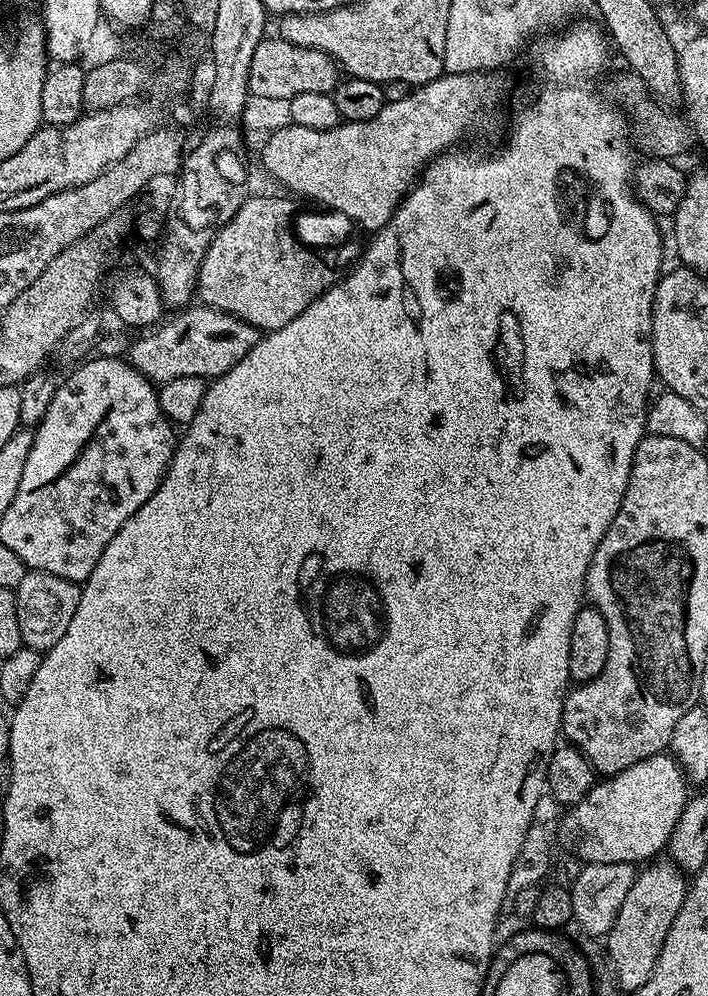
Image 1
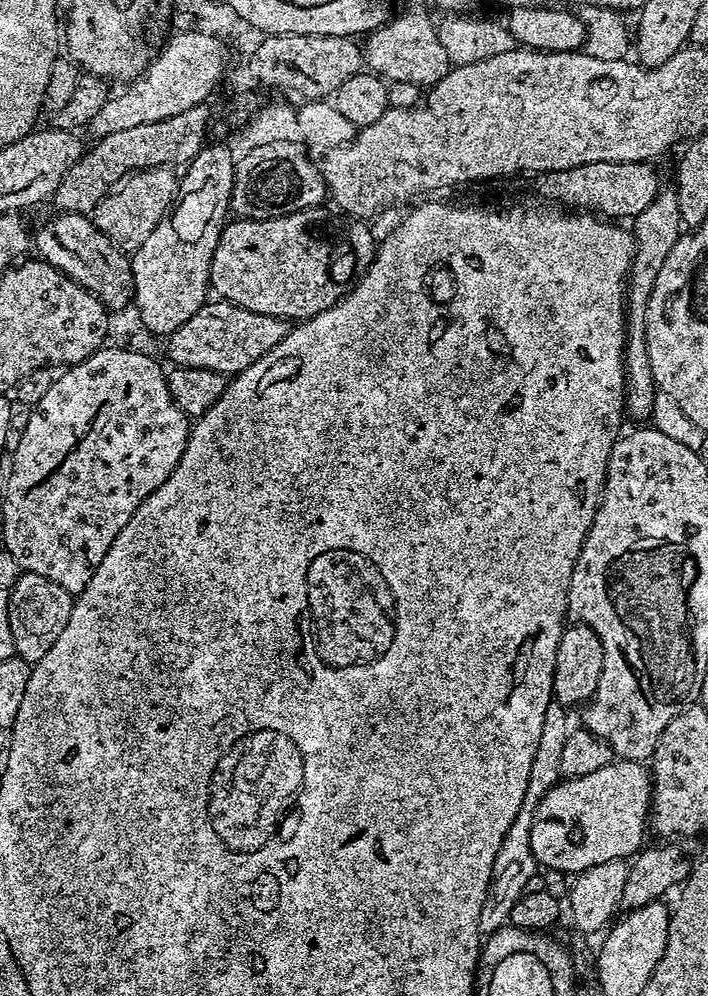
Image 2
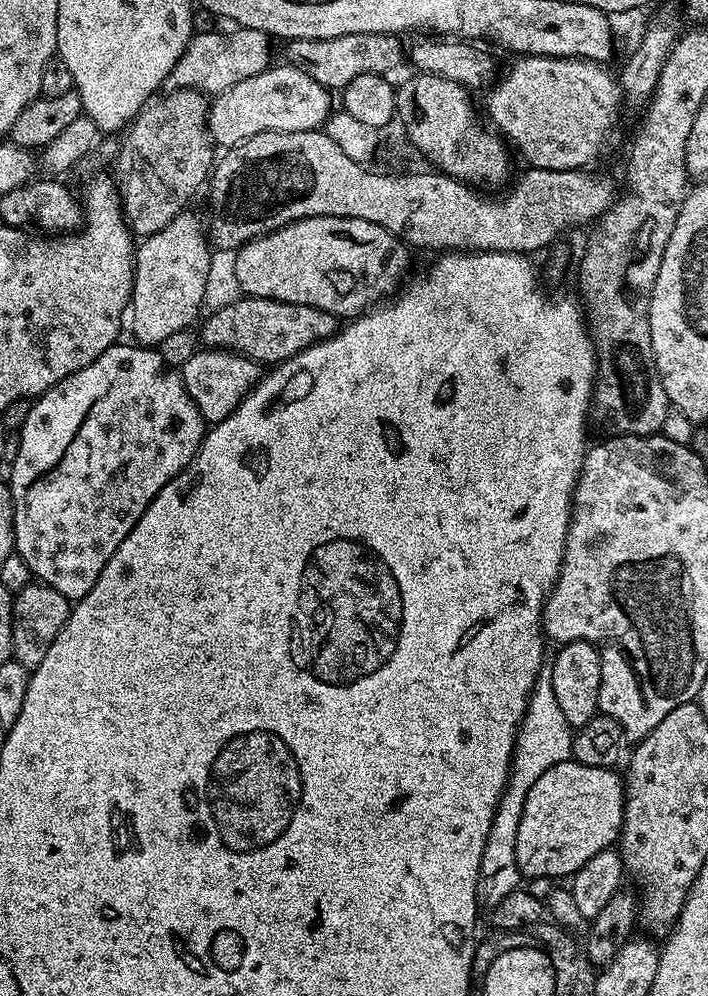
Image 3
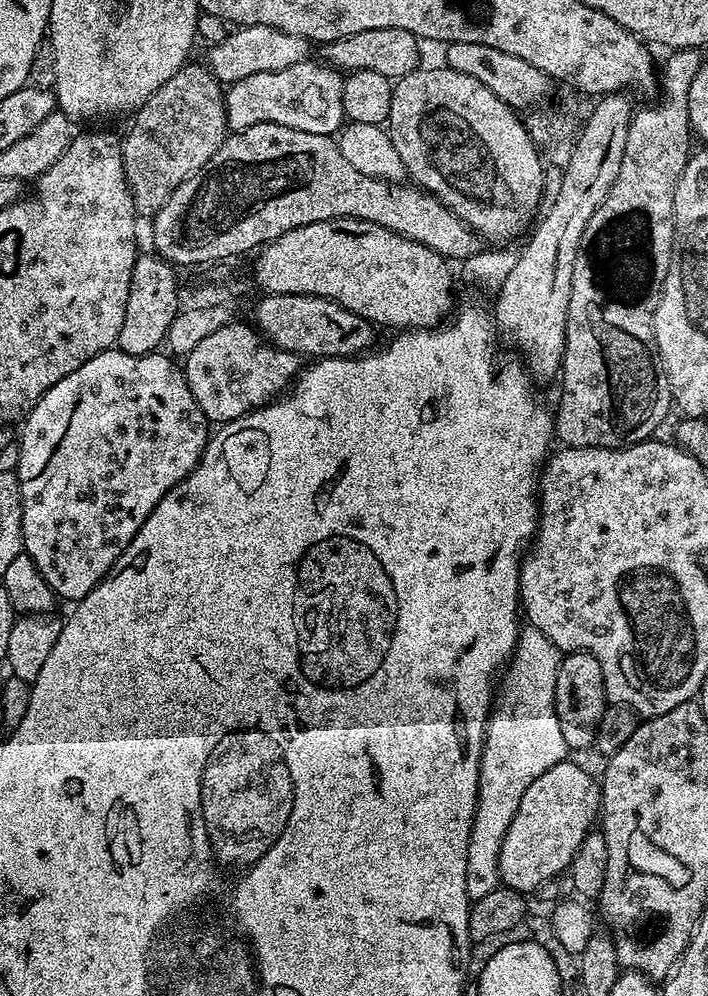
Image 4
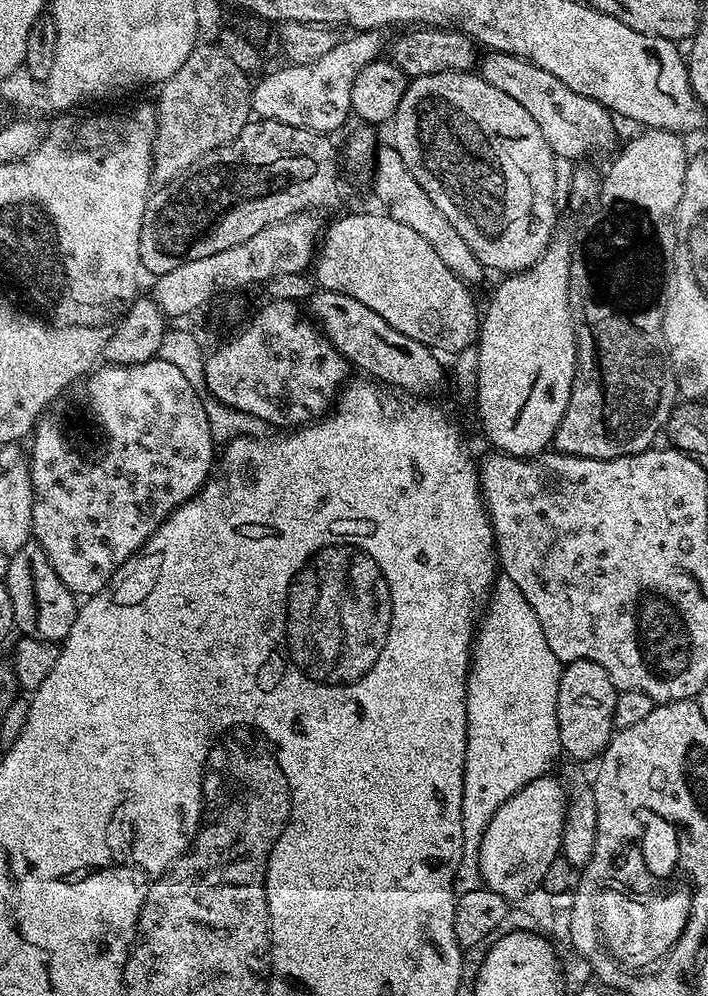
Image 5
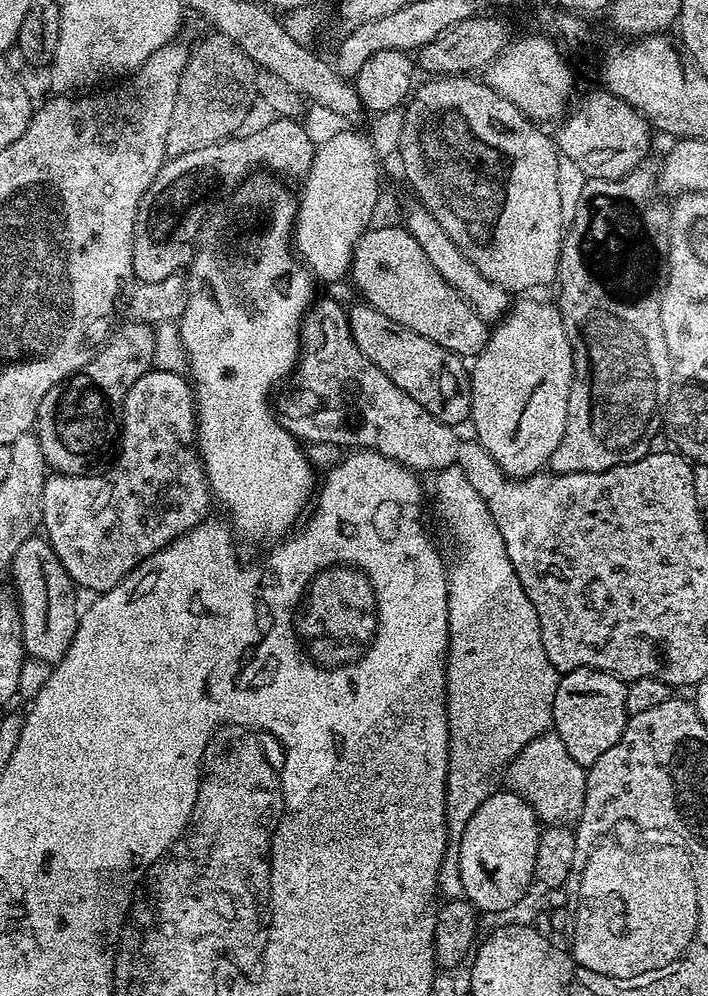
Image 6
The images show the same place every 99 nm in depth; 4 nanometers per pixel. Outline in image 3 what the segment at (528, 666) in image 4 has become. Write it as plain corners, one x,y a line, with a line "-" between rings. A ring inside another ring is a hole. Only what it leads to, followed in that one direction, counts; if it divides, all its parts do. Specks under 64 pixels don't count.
542,674
528,697
528,709
516,732
516,747
512,749
512,768
508,772
508,784
496,807
494,822
486,838
486,850
482,850
482,866
478,874
478,894
476,903
481,909
491,910
506,898
515,888
521,887
520,867
514,854
514,842
518,842
518,822
522,822
522,806
526,806
526,794
538,778
550,766
572,759
572,737
574,729
566,722
562,710
558,707
558,698
554,698
552,677

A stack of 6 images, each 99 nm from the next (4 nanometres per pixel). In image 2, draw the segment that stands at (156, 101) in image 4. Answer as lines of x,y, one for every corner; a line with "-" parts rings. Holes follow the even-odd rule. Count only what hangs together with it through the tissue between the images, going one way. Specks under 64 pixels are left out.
168,166
163,168
142,168
139,172
129,172
124,179
119,180
100,199
98,206
90,213
92,221
96,224
99,232
106,234
106,238
110,238
110,242
115,244
121,252
125,254
136,252
138,246
142,246
142,242
146,242
146,238
150,238
154,226
158,226
158,222
162,222
162,218
168,215
178,196
178,176
175,176
172,172
175,171

